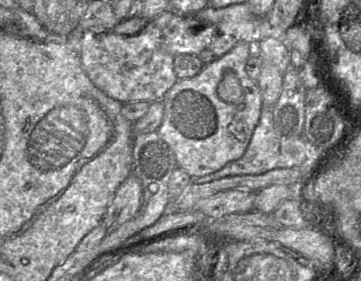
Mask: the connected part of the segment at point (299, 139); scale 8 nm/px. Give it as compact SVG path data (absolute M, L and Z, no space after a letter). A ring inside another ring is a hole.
M262 103L258 124L253 131L243 156L238 160L226 164L214 173L202 177L191 177L190 184L203 184L228 176L259 175L277 168L300 166L306 160L312 161L314 152L318 150L320 148L313 146L309 141L304 139L303 133L302 136L286 136L278 132L273 123L272 107L264 107Z

